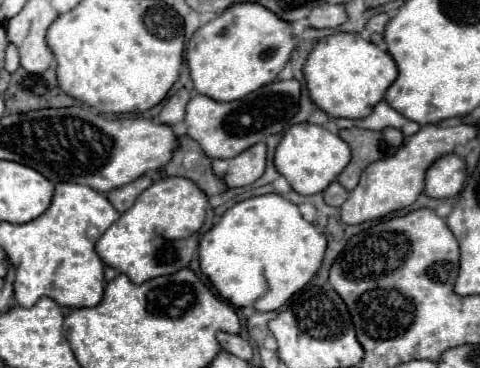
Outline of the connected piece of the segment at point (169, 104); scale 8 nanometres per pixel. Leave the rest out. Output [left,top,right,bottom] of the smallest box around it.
[159,88,191,126]

